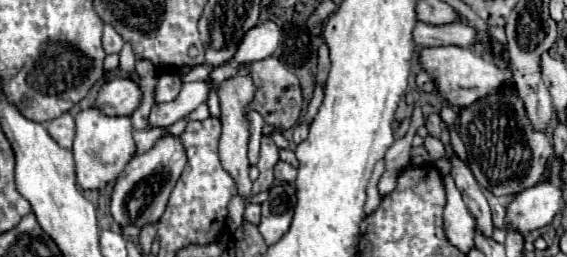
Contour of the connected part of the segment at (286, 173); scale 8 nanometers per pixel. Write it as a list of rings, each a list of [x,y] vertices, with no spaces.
[[[278,161],[274,167],[274,177],[276,177],[276,181],[282,181],[282,183],[294,183],[296,181],[296,169],[284,161]]]

